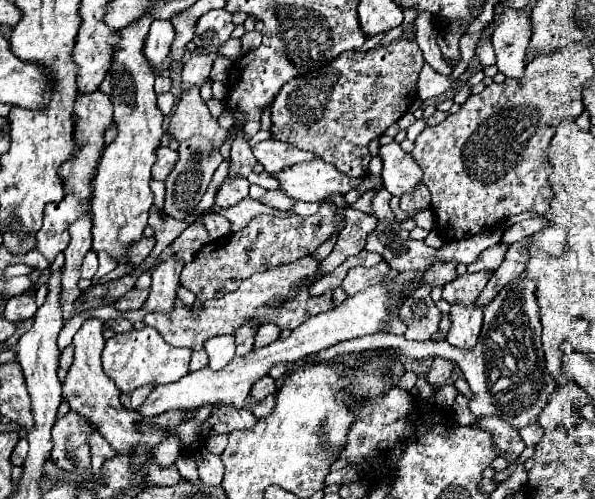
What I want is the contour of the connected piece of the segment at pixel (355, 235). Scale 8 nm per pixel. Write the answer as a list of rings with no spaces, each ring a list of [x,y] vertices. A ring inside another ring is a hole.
[[[345,207],[343,213],[345,213],[345,227],[339,235],[337,245],[329,253],[329,257],[325,257],[321,261],[321,273],[323,275],[331,273],[347,257],[363,251],[369,233],[373,233],[373,229],[377,229],[377,217],[373,217],[373,215],[367,215],[367,213],[357,211],[353,207]]]

